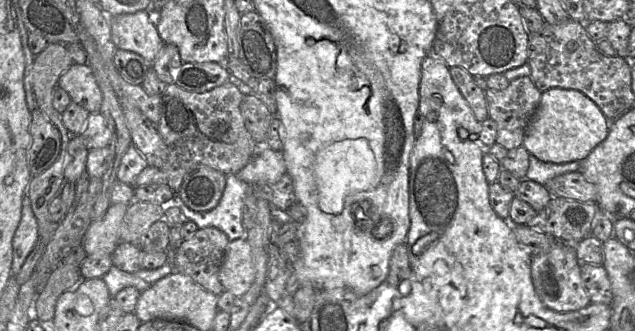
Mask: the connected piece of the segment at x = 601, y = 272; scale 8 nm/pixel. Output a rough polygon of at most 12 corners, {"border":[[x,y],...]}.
{"border":[[581,262],[590,303],[611,305],[611,283],[603,265]]}

